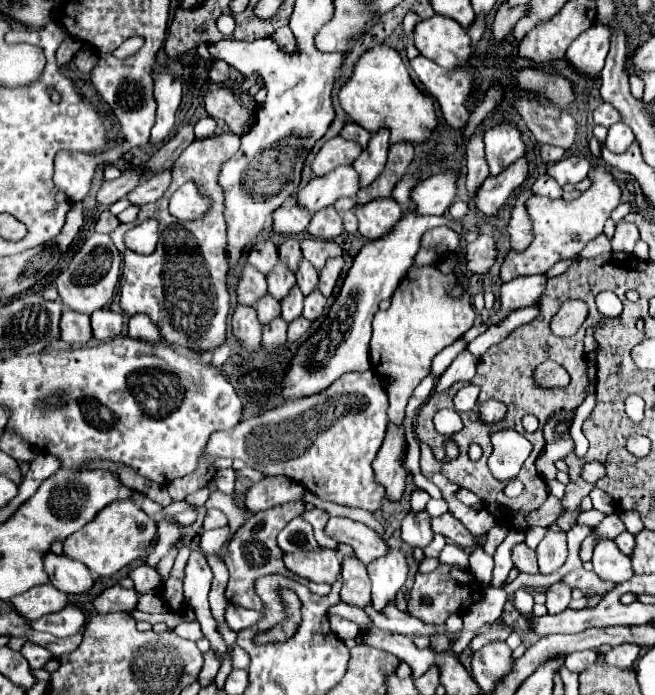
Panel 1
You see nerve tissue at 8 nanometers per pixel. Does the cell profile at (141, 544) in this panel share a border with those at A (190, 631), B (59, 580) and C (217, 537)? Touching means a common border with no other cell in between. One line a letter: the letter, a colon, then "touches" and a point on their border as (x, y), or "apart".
A: apart
B: touches (81, 563)
C: apart

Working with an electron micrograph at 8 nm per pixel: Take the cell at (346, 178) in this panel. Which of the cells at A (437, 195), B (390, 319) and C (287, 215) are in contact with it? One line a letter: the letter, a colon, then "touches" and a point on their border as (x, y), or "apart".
A: apart
B: apart
C: touches (302, 207)

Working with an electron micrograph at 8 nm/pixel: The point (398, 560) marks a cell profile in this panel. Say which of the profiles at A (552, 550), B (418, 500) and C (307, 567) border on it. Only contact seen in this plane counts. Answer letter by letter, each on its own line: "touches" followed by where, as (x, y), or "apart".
A: apart
B: apart
C: apart

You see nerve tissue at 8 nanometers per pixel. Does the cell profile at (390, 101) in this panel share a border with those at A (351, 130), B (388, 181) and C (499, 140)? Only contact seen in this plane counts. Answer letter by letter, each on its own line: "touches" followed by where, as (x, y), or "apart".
A: touches (359, 125)
B: touches (402, 142)
C: apart

